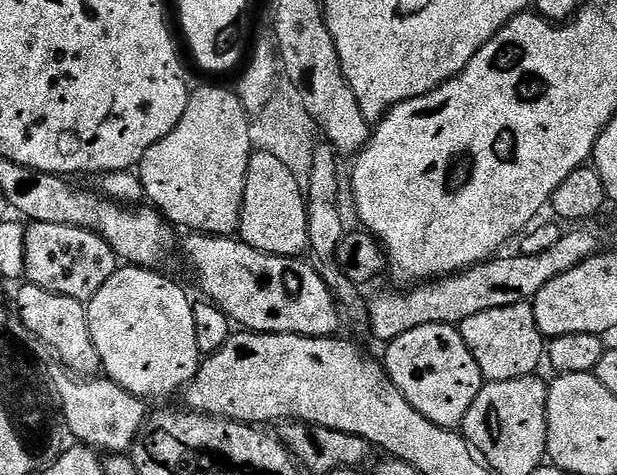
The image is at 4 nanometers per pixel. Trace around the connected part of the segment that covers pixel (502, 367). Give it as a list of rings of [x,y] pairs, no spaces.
[[[531,303],[482,310],[482,314],[466,318],[466,322],[458,327],[470,354],[474,354],[474,362],[478,362],[478,370],[482,370],[485,381],[506,382],[531,376],[537,371],[540,360],[542,364],[545,359],[546,338],[538,330]]]

